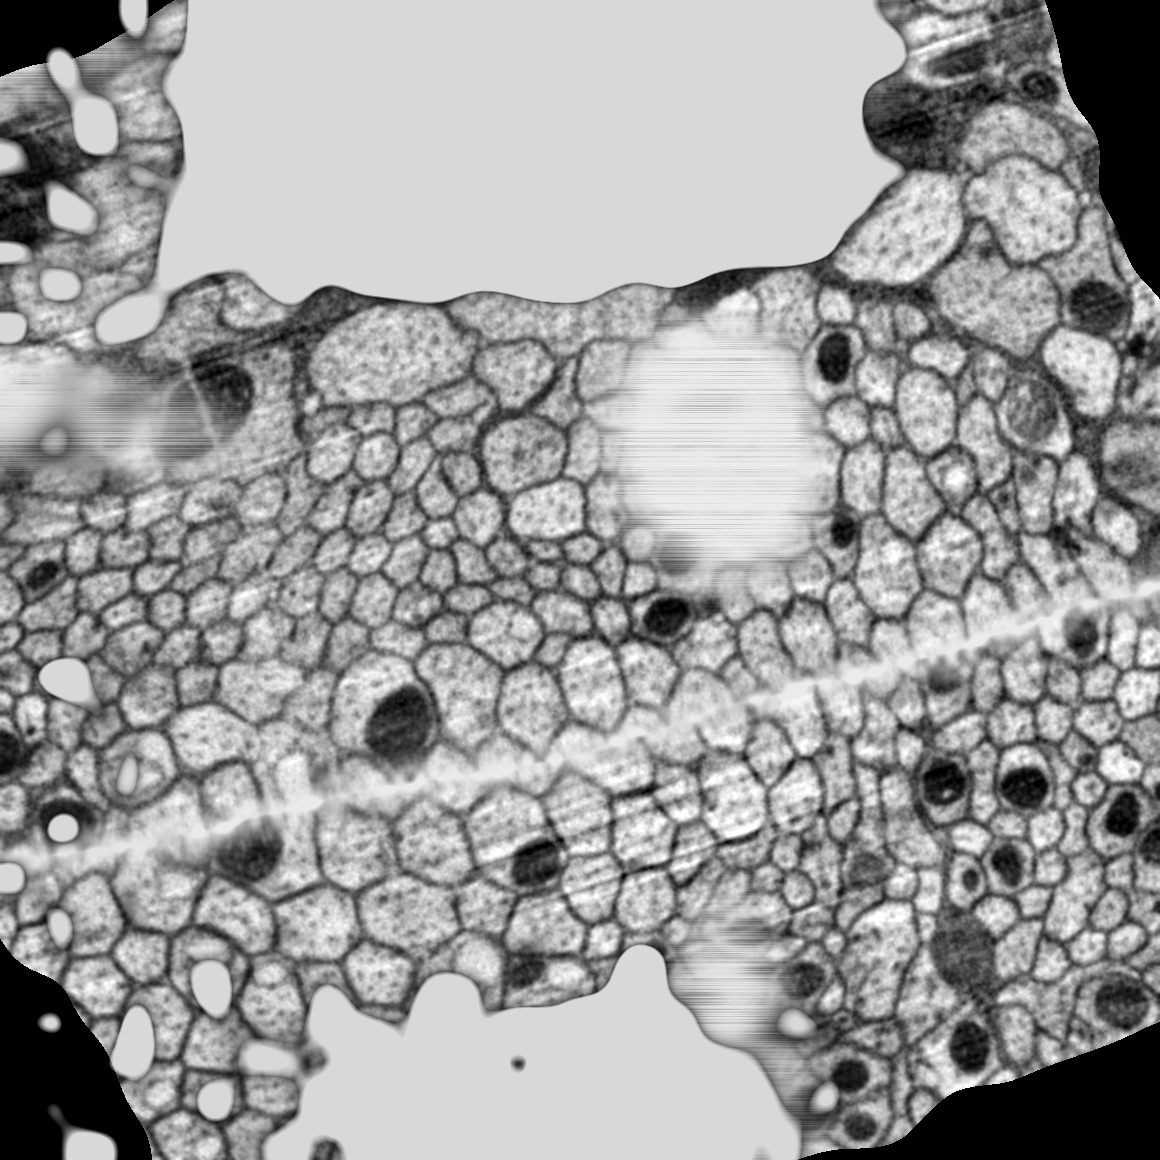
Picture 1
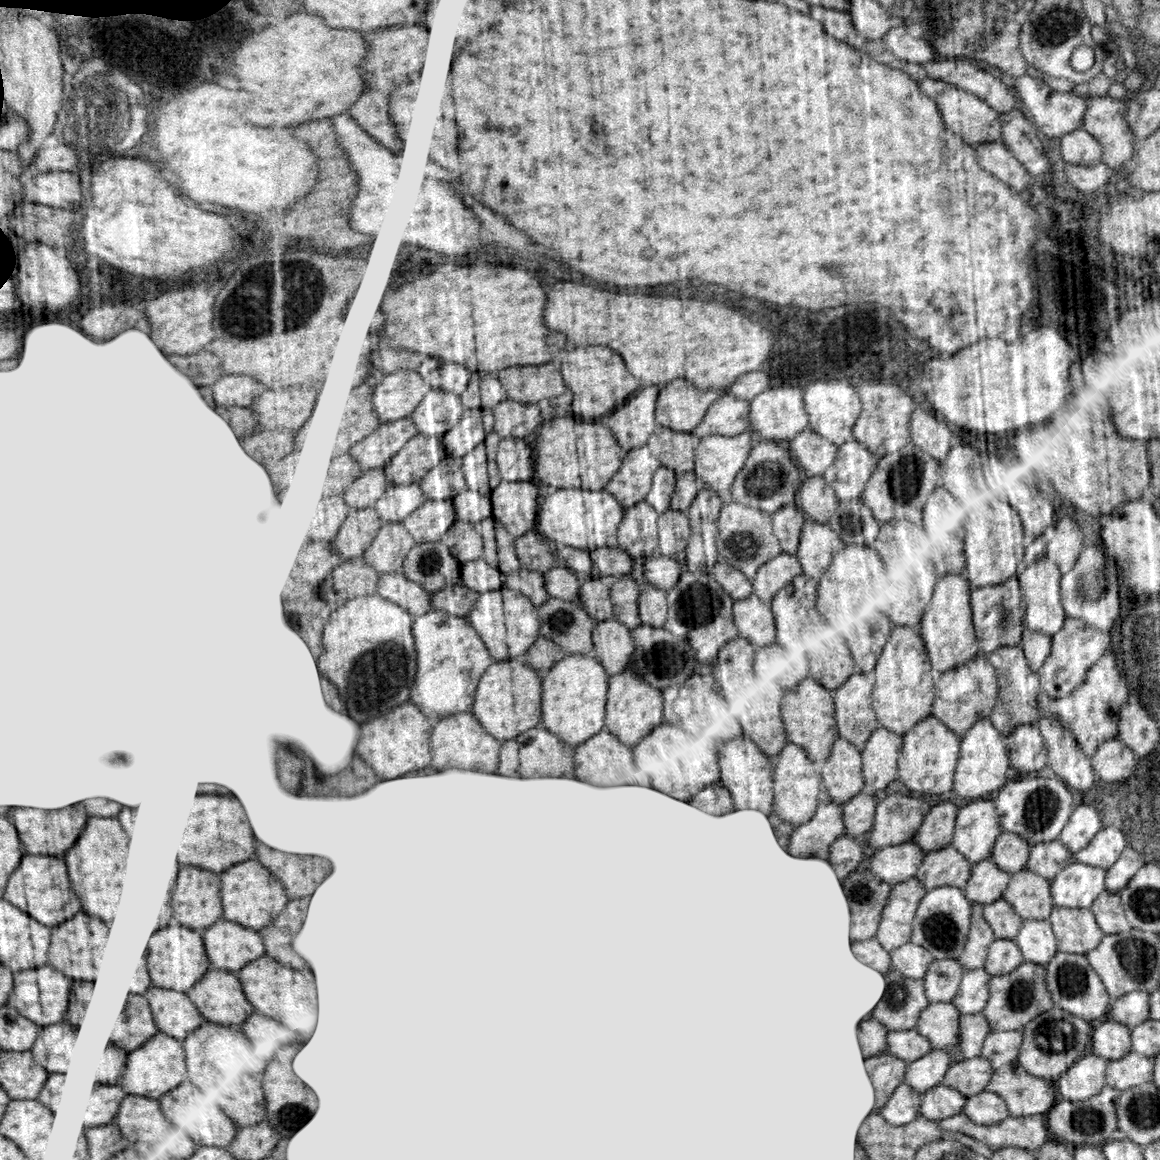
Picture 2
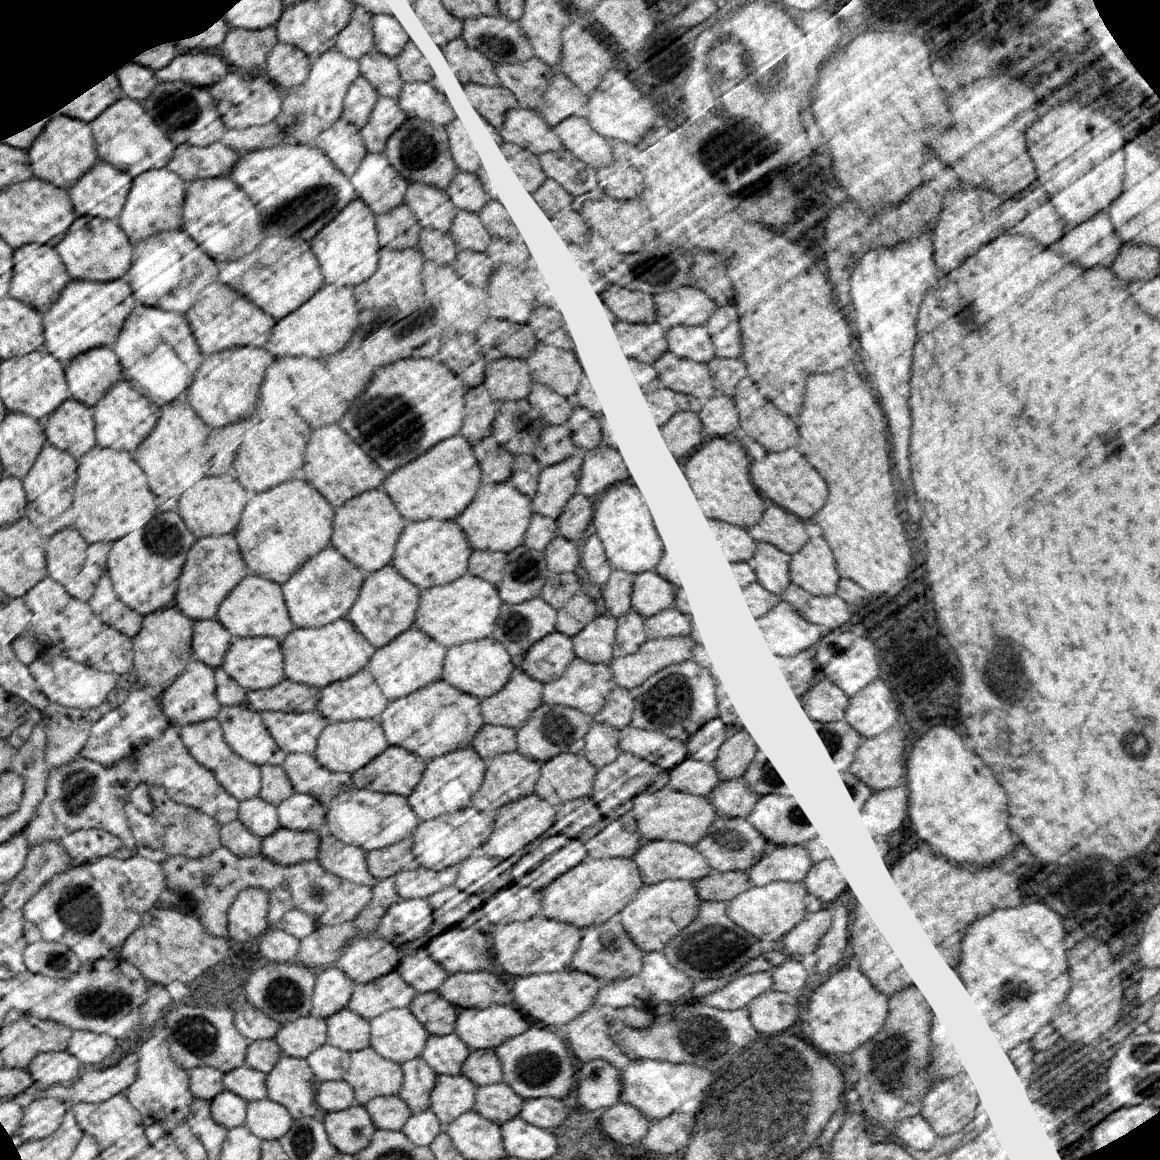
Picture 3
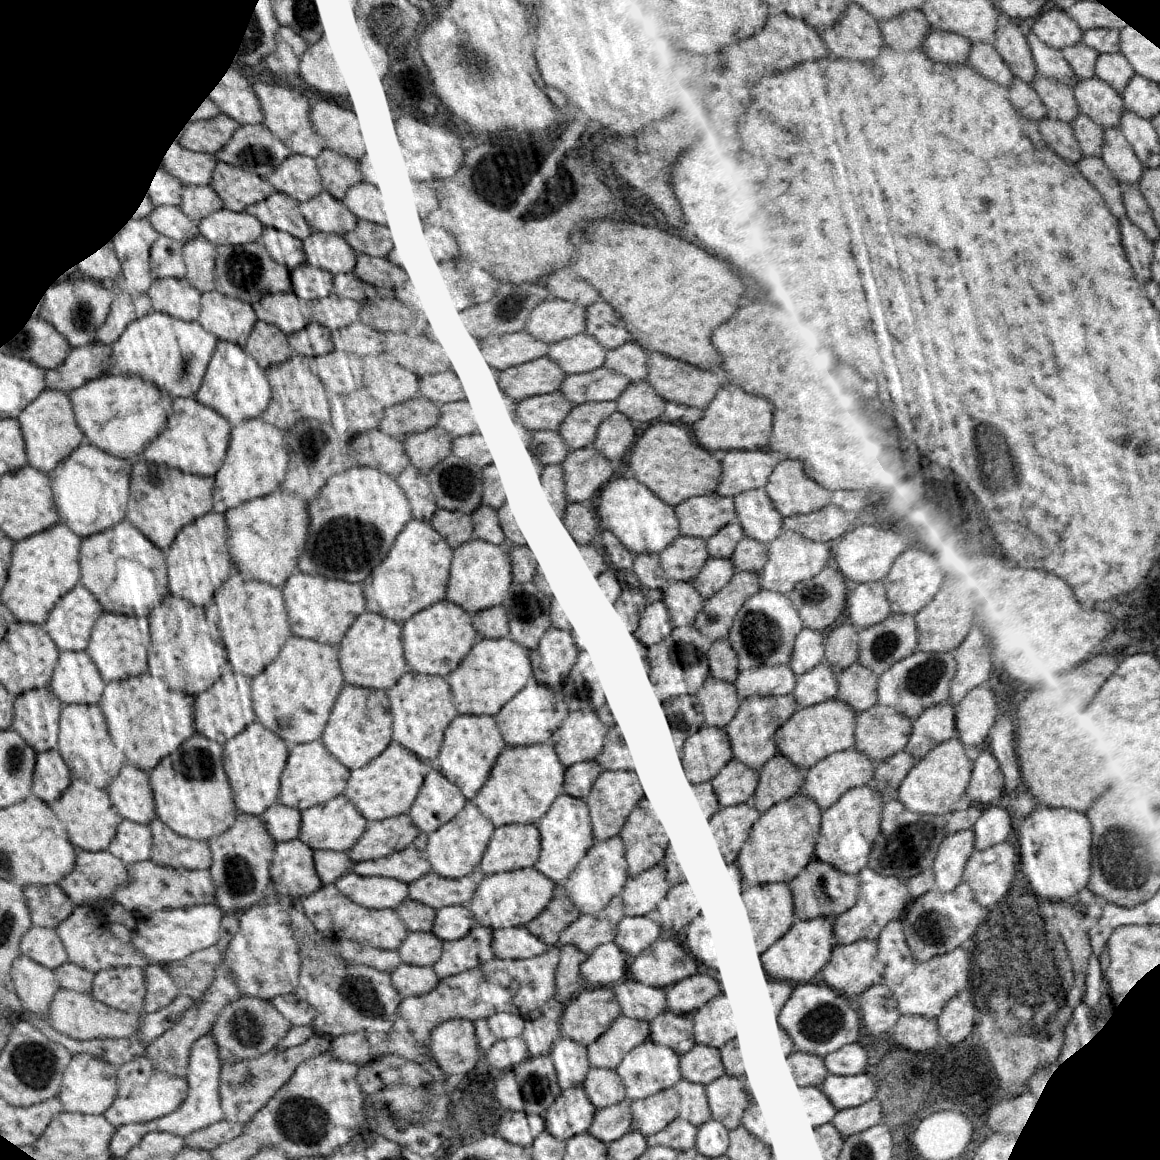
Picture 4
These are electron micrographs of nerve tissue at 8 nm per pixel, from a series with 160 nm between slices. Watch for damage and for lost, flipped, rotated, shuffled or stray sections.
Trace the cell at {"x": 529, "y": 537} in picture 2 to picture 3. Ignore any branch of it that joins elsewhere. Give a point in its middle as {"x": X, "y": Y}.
{"x": 572, "y": 523}

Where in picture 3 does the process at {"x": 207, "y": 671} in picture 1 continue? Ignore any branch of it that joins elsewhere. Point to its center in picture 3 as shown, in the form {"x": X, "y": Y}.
{"x": 398, "y": 228}

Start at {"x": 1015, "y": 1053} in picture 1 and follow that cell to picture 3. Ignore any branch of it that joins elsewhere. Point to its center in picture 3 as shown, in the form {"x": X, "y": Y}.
{"x": 98, "y": 1086}

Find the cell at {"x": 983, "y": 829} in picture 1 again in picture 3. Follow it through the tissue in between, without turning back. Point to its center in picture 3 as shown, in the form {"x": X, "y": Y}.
{"x": 333, "y": 992}

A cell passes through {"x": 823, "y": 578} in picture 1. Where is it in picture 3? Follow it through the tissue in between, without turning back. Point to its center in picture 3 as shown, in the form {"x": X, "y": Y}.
{"x": 581, "y": 820}

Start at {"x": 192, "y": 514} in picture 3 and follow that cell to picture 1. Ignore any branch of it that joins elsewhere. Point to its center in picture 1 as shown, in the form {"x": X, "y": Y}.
{"x": 484, "y": 905}

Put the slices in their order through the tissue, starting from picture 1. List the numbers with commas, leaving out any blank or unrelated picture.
1, 2, 4, 3

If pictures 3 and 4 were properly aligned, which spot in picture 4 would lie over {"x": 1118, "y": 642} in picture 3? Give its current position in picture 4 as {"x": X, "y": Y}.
{"x": 1085, "y": 380}

